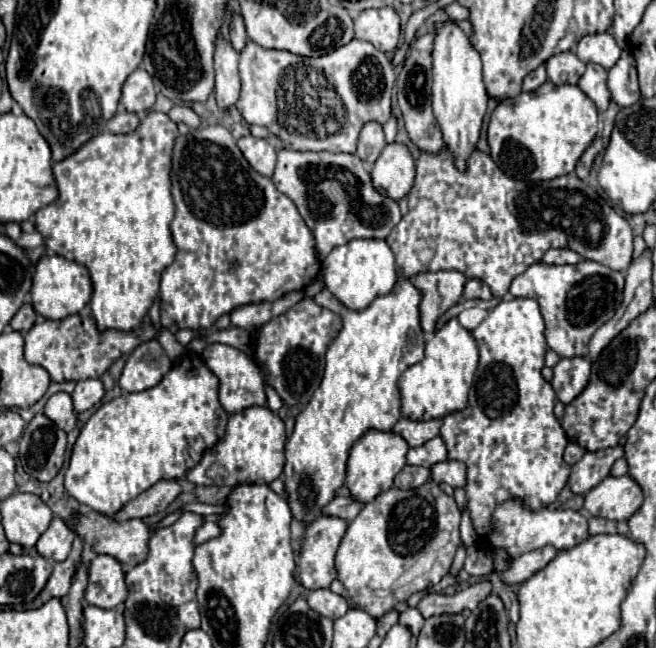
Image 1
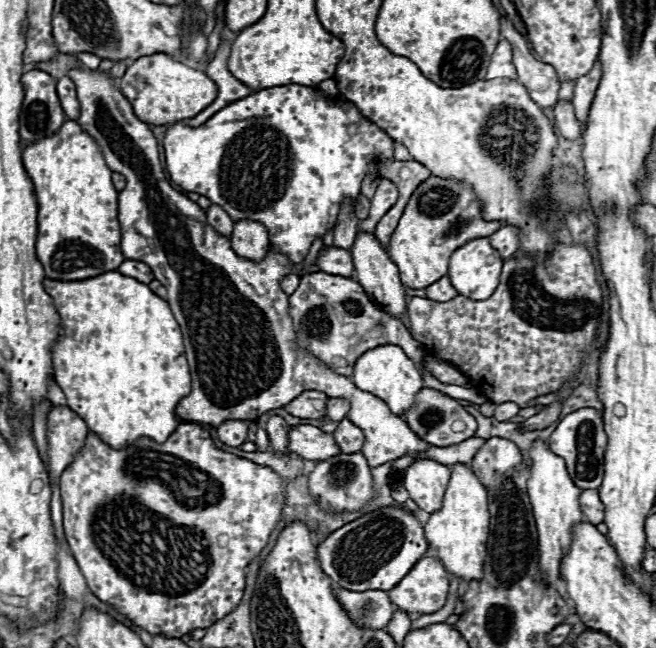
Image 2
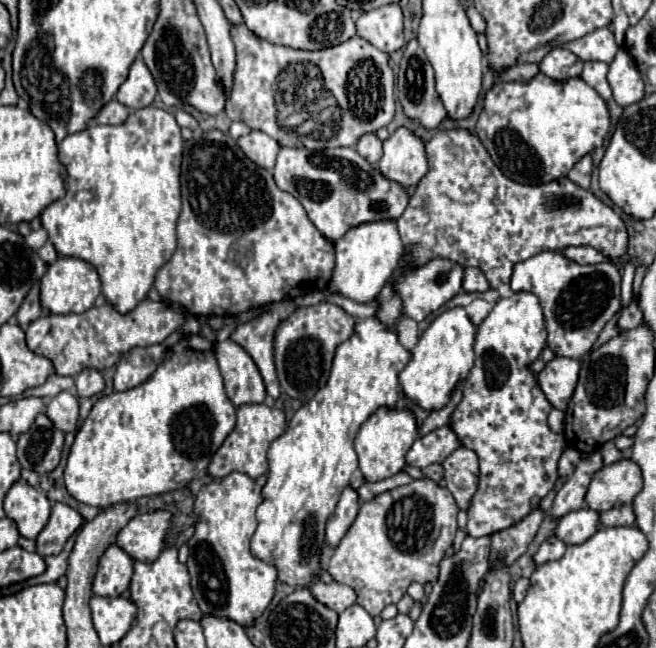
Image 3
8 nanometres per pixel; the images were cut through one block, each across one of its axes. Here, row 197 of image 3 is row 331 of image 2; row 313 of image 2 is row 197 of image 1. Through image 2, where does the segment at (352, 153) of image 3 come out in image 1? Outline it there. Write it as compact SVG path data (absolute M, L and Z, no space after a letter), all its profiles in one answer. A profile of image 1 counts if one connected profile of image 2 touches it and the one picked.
M280 150L272 180L276 188L296 204L306 226L312 230L320 262L332 252L332 248L348 244L350 240L386 240L402 218L398 202L374 190L370 174L354 154Z

